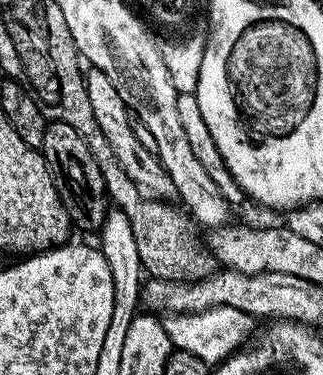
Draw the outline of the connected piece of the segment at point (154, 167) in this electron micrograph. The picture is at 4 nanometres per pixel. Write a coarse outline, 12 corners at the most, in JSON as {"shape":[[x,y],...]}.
{"shape":[[85,70],[93,114],[138,189],[175,196],[157,153],[133,134],[126,104],[104,71]]}

